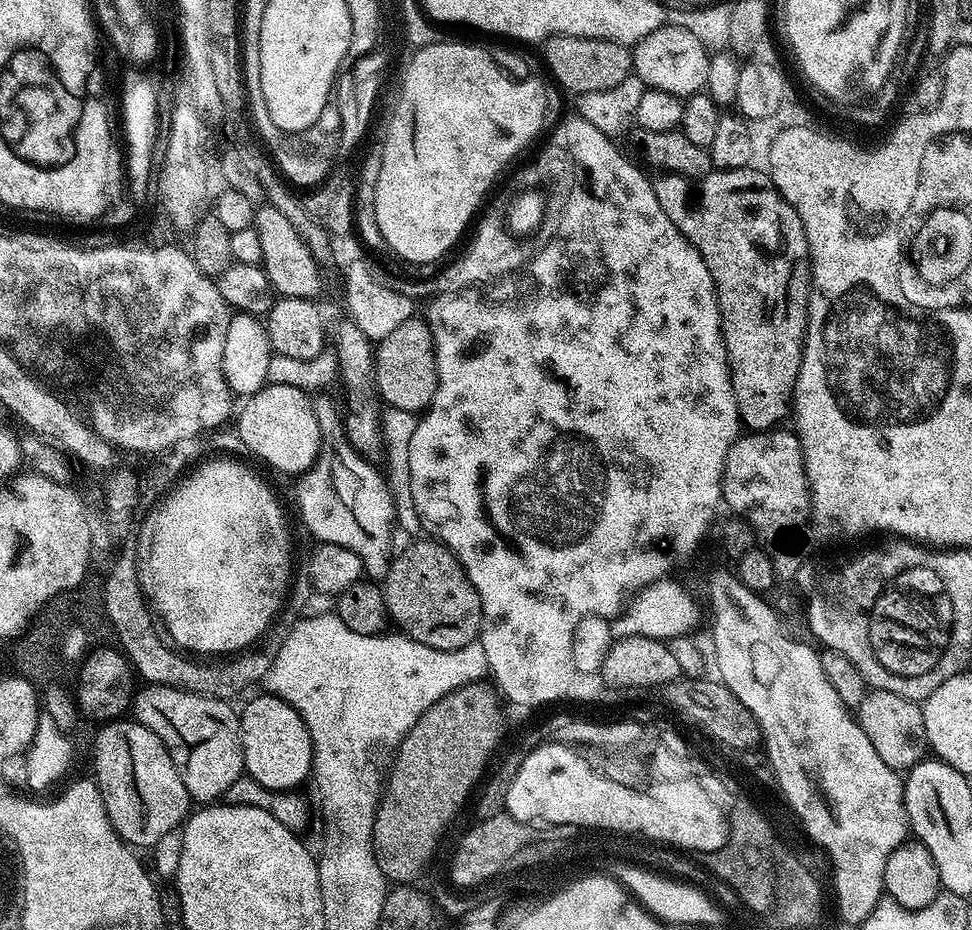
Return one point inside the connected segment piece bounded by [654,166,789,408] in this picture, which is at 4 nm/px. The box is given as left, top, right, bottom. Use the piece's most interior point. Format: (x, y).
(729, 216)

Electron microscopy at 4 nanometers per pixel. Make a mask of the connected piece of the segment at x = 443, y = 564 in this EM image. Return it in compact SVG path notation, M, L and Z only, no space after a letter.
M422 539L409 541L412 543L400 552L398 550L389 561L382 578L385 611L391 619L393 617L395 622L403 627L401 629L412 640L432 649L460 649L479 637L480 627L483 624L480 595L468 578L467 569L460 564L460 560L452 551L437 539Z

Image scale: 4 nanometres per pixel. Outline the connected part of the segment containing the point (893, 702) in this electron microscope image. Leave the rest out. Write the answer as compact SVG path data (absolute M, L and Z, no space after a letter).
M869 690L865 692L860 703L858 721L871 745L874 746L875 753L896 773L907 773L909 768L925 759L929 751L922 708L915 700L907 700L889 692Z

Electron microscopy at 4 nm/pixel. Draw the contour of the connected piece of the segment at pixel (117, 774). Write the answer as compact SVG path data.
M117 718L101 728L104 729L97 734L96 741L92 744L92 768L96 771L94 779L100 797L104 799L108 820L125 845L151 850L156 847L162 834L179 829L189 815L190 797L186 786L182 786L180 771L174 766L164 743L146 726L137 724L135 719Z

